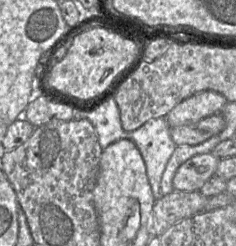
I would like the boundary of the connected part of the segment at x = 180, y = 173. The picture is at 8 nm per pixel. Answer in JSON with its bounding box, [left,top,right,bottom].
[173,153,220,191]

